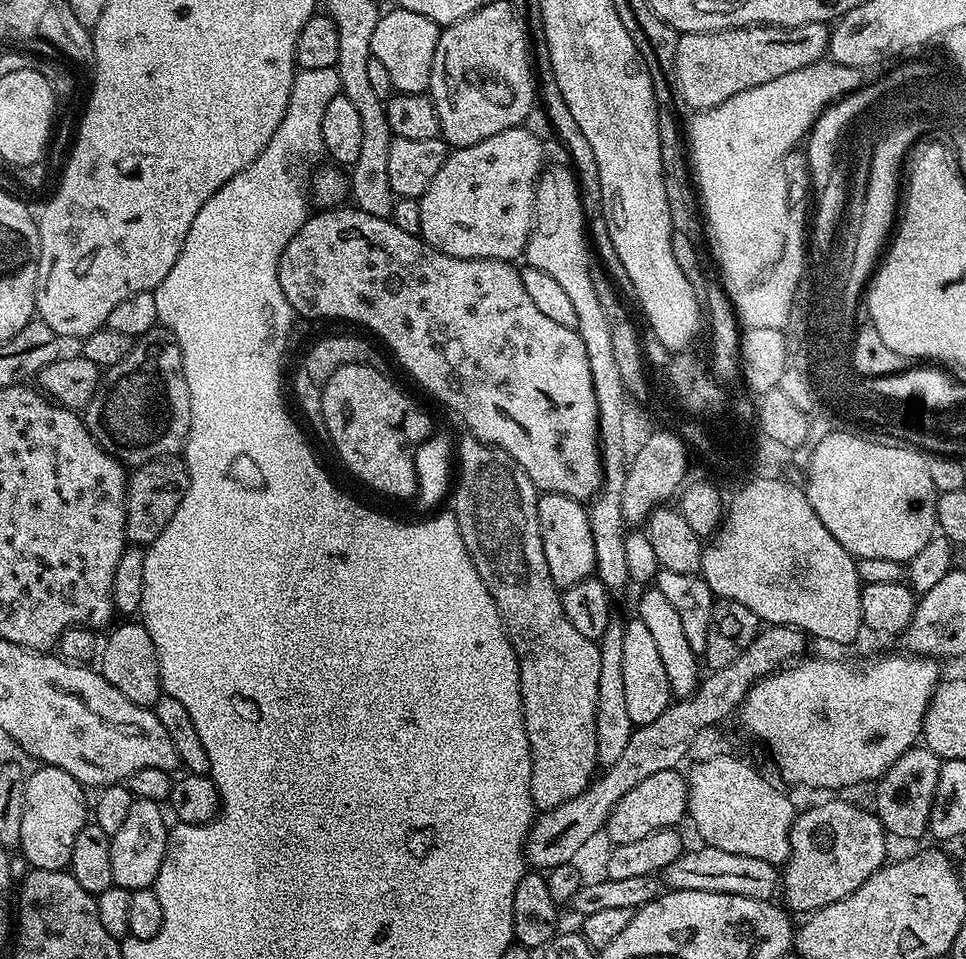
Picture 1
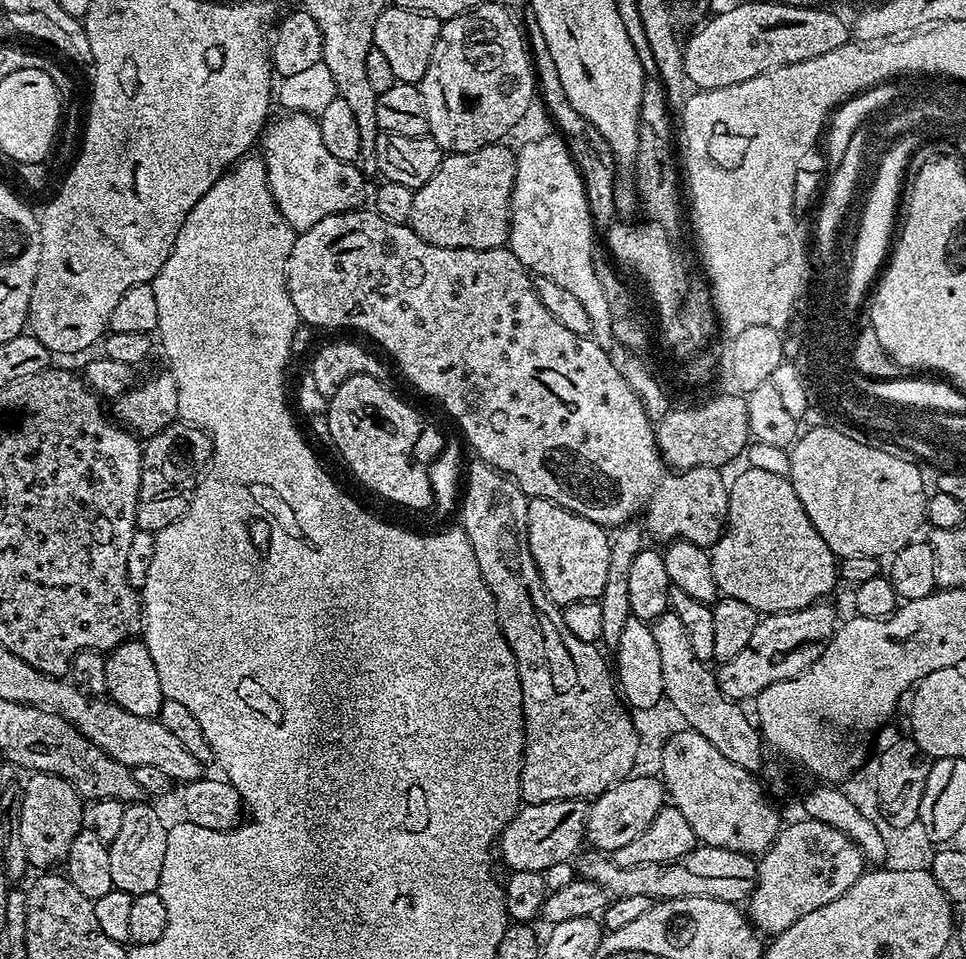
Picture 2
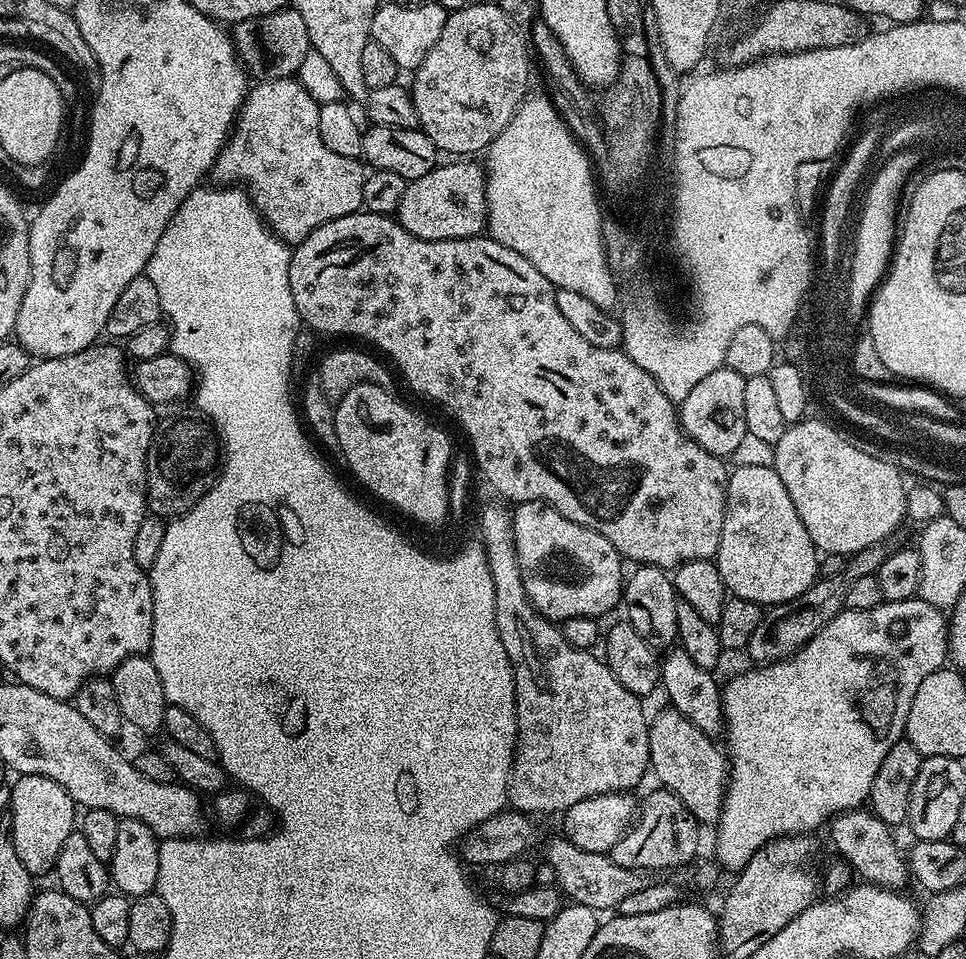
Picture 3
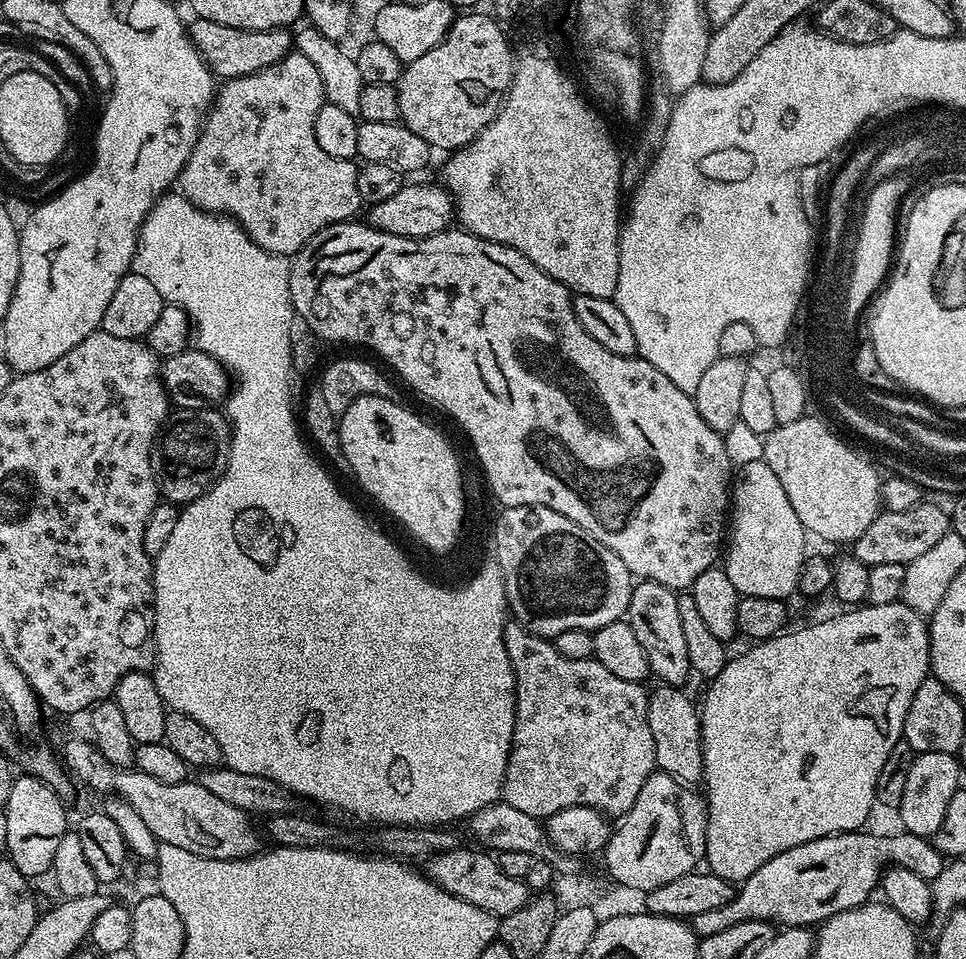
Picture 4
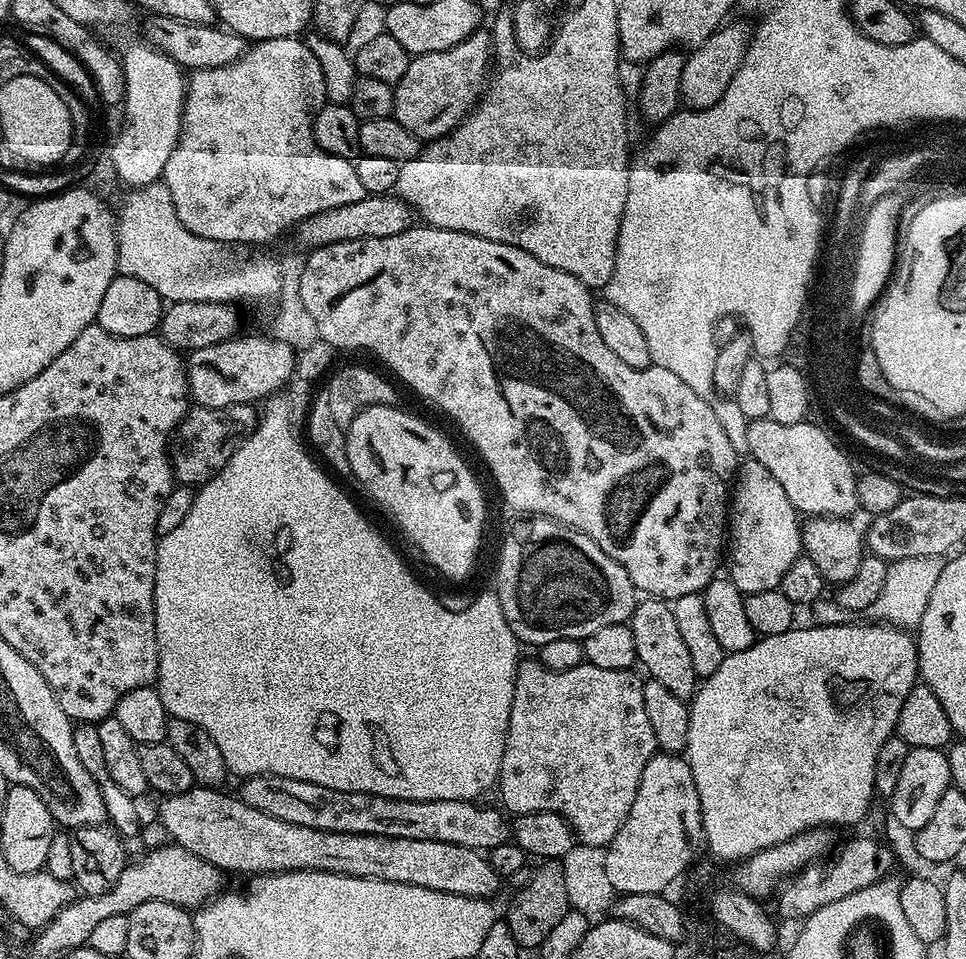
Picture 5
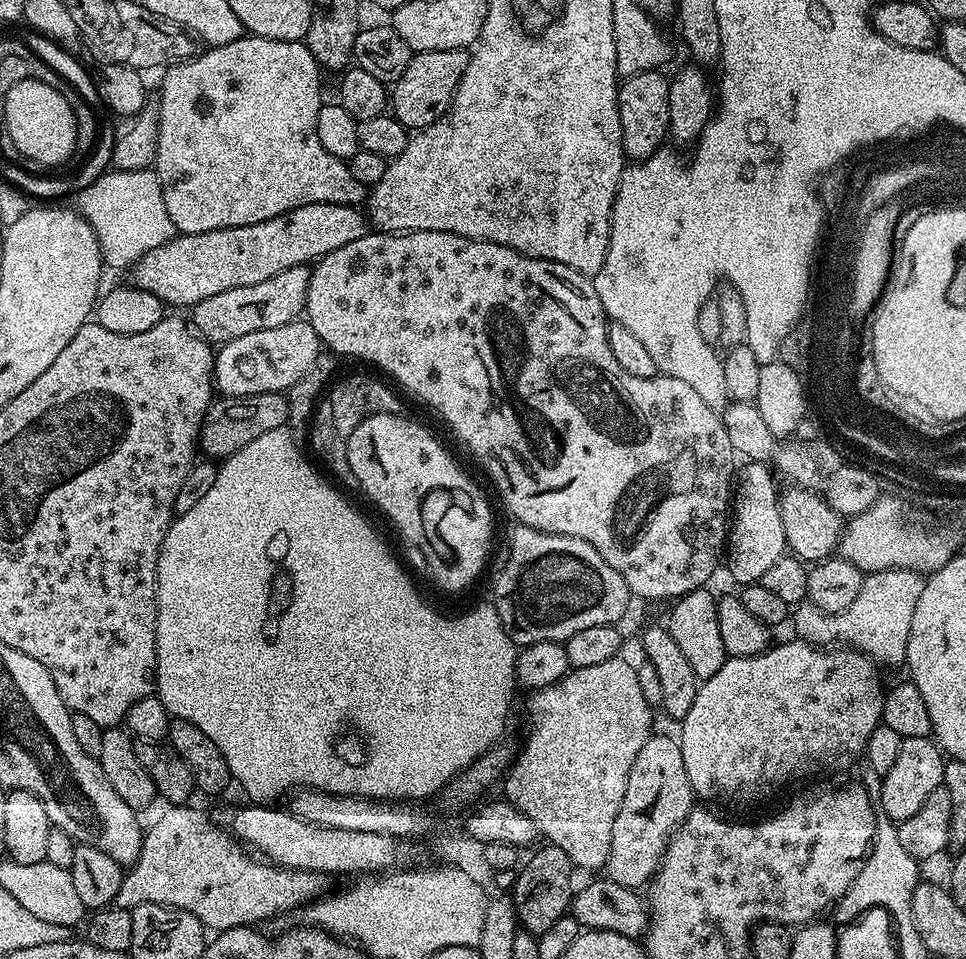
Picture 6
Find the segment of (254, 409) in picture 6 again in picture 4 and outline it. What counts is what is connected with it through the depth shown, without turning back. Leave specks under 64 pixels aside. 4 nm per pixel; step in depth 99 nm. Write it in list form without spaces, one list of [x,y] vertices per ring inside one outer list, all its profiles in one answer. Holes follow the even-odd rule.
[[[212,406],[186,408],[177,411],[161,428],[152,446],[152,469],[156,475],[156,486],[167,503],[183,506],[194,502],[209,492],[226,470],[232,426],[223,411],[216,411],[220,410]]]

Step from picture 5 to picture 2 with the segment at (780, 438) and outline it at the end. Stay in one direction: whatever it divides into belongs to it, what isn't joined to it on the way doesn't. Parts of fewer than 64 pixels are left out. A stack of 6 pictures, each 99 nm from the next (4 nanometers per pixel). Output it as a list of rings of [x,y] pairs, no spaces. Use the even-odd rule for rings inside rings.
[[[830,426],[809,427],[805,432],[805,436],[803,433],[790,449],[790,470],[787,477],[792,481],[794,494],[798,494],[798,502],[802,502],[802,510],[806,510],[814,530],[818,530],[818,534],[822,534],[822,542],[826,542],[826,546],[830,546],[830,550],[835,556],[839,558],[850,554],[866,554],[877,558],[891,558],[898,550],[902,550],[902,546],[906,546],[917,539],[919,532],[916,531],[919,530],[920,523],[923,525],[926,520],[924,514],[926,491],[924,492],[924,476],[920,473],[921,465],[919,463],[908,458],[903,460],[902,457],[895,456],[894,453],[887,452],[884,448],[871,448],[870,445],[863,444],[862,441],[855,440],[854,437],[847,436],[846,433],[839,432],[838,429],[830,428]]]

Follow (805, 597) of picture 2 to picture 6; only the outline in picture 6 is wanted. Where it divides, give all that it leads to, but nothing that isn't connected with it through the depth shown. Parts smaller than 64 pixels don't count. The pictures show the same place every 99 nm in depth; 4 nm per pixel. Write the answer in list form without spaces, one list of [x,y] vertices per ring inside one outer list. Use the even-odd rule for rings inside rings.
[[[748,462],[739,469],[734,503],[730,508],[730,531],[726,545],[728,572],[737,580],[737,585],[760,582],[766,570],[786,555],[786,534],[782,530],[780,497],[775,479],[777,477],[773,469],[767,464]]]

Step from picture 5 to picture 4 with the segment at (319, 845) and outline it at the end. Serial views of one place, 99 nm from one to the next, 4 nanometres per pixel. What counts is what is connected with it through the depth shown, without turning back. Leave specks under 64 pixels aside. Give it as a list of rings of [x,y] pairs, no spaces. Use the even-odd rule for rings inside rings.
[[[87,739],[68,740],[62,751],[62,763],[77,781],[89,784],[96,792],[115,794],[125,800],[134,810],[138,810],[138,818],[146,822],[150,834],[154,834],[160,844],[178,846],[186,850],[189,856],[200,856],[203,860],[244,860],[247,856],[255,856],[261,851],[260,836],[252,825],[253,817],[249,813],[238,810],[238,806],[230,806],[230,802],[222,802],[215,794],[210,794],[206,786],[199,782],[185,782],[182,784],[163,784],[158,778],[150,778],[150,774],[142,774],[135,770],[116,768]],[[461,846],[449,852],[438,853],[427,858],[426,875],[429,880],[442,890],[486,910],[494,917],[502,917],[506,914],[514,914],[530,898],[530,893],[523,880],[509,878],[498,870],[498,862],[495,855],[487,851],[475,852],[472,848]]]

